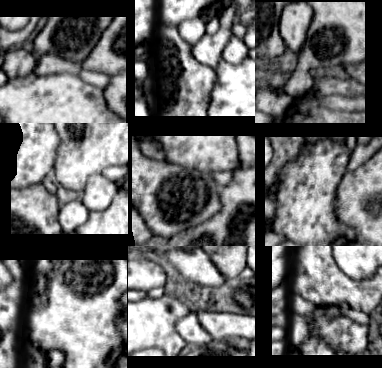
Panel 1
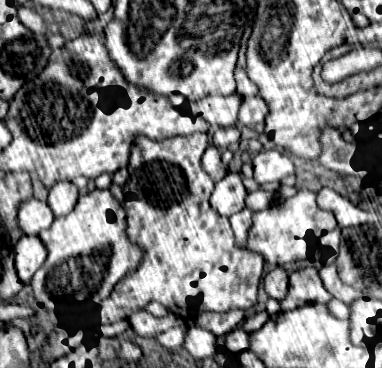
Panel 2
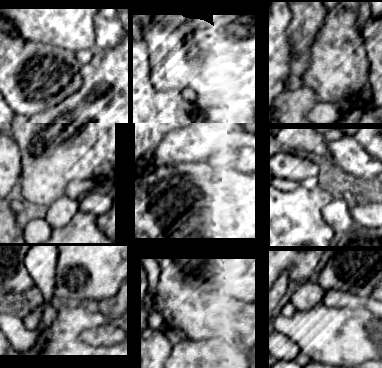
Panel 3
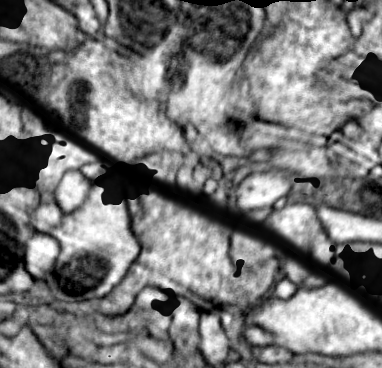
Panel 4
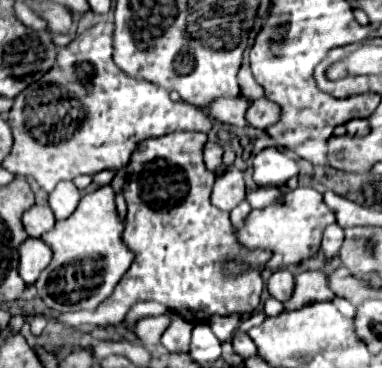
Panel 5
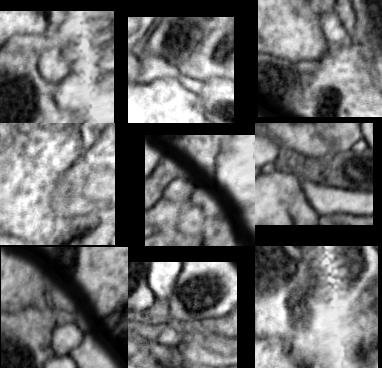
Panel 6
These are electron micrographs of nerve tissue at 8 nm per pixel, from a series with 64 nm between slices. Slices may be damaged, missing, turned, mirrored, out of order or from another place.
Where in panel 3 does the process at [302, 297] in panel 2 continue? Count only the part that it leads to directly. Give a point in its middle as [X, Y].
[332, 298]

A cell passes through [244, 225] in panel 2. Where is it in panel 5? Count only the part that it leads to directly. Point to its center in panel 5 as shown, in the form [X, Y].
[241, 212]

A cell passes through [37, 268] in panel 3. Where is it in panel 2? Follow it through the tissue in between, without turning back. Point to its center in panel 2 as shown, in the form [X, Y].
[31, 253]

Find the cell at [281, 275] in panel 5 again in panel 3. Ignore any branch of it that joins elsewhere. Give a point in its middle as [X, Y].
[306, 296]

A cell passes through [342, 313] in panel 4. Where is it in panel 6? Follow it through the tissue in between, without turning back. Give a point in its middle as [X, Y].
[164, 118]

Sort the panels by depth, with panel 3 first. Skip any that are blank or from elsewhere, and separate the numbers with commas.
3, 1, 6, 4, 5, 2

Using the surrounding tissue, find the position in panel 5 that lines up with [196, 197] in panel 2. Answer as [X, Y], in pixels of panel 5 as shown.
[196, 197]

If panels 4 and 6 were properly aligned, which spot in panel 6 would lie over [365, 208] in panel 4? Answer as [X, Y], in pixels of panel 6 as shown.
[348, 182]

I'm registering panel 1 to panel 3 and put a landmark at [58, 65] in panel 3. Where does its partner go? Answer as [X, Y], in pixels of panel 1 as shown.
[201, 187]

